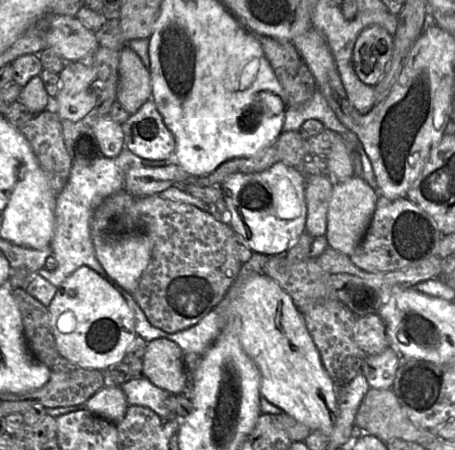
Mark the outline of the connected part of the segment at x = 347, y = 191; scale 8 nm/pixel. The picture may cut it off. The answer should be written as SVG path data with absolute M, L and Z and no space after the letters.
M360 177L334 182L327 212L326 238L329 247L347 256L353 254L371 223L378 196L379 193Z

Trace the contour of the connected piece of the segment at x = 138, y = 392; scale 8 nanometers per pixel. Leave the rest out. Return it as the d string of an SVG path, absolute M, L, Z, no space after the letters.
M133 377L130 381L120 385L124 391L129 405L146 406L161 417L161 423L166 423L172 418L170 411L165 406L168 391L157 387L146 377Z

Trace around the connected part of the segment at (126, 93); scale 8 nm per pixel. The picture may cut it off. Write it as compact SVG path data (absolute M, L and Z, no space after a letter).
M128 46L120 51L117 101L131 115L151 98L151 75L140 57Z

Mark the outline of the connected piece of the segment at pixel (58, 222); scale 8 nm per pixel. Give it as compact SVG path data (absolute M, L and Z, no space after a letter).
M125 143L117 157L103 156L89 164L73 163L68 181L55 203L55 225L50 247L57 259L57 268L49 271L44 266L37 272L38 275L58 288L78 268L88 266L115 287L117 283L105 272L95 255L92 219L106 199L125 189L125 175L130 166L143 165L140 157L132 153Z

